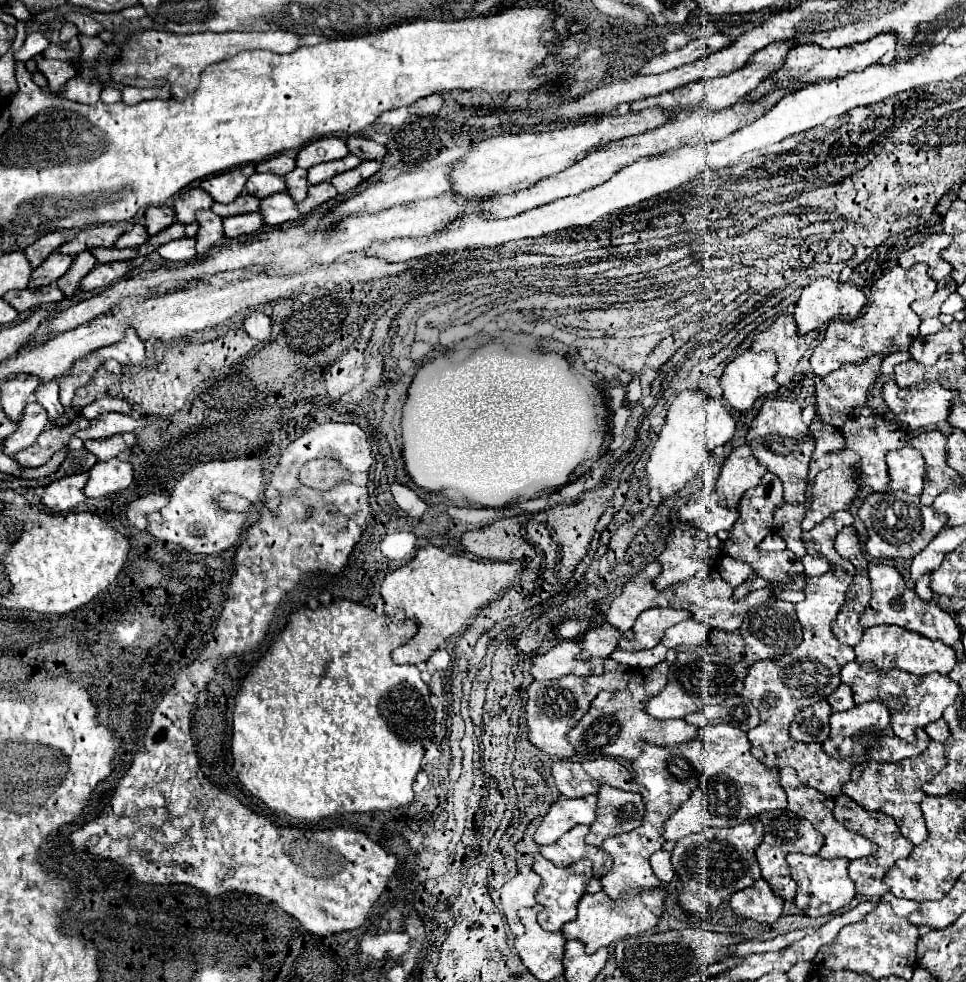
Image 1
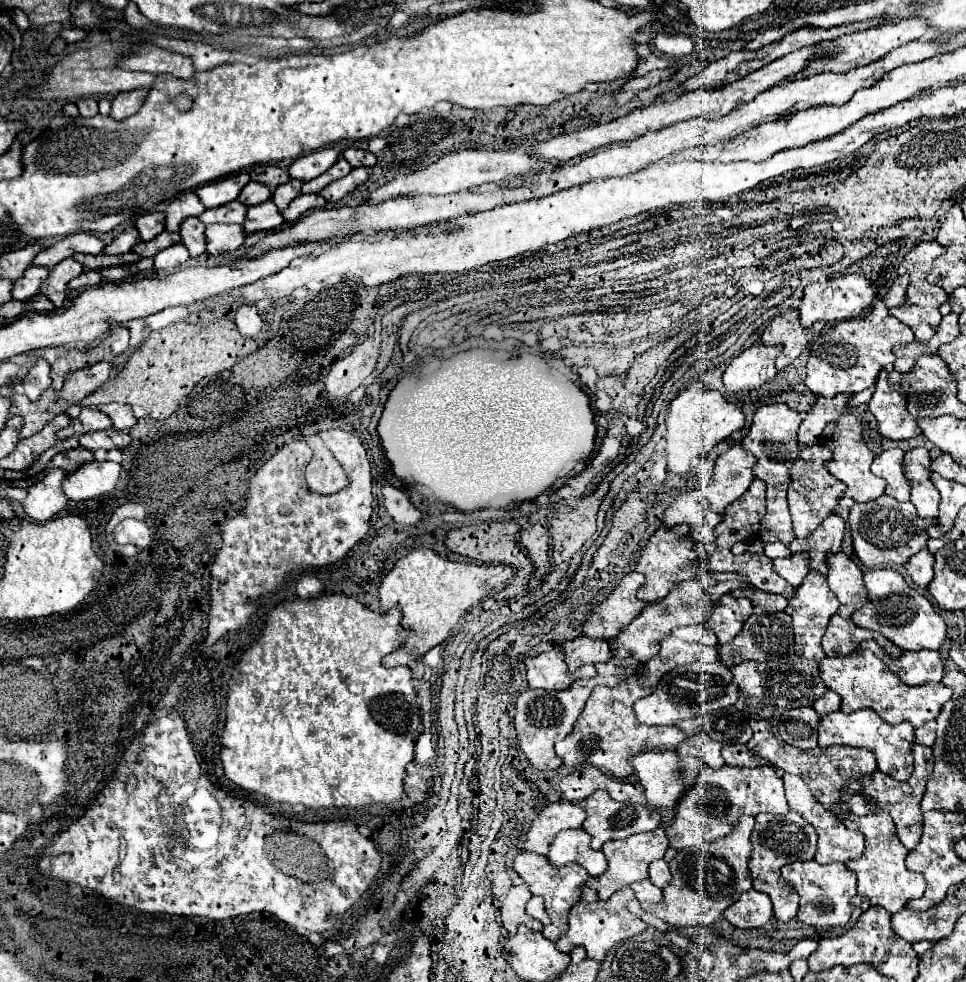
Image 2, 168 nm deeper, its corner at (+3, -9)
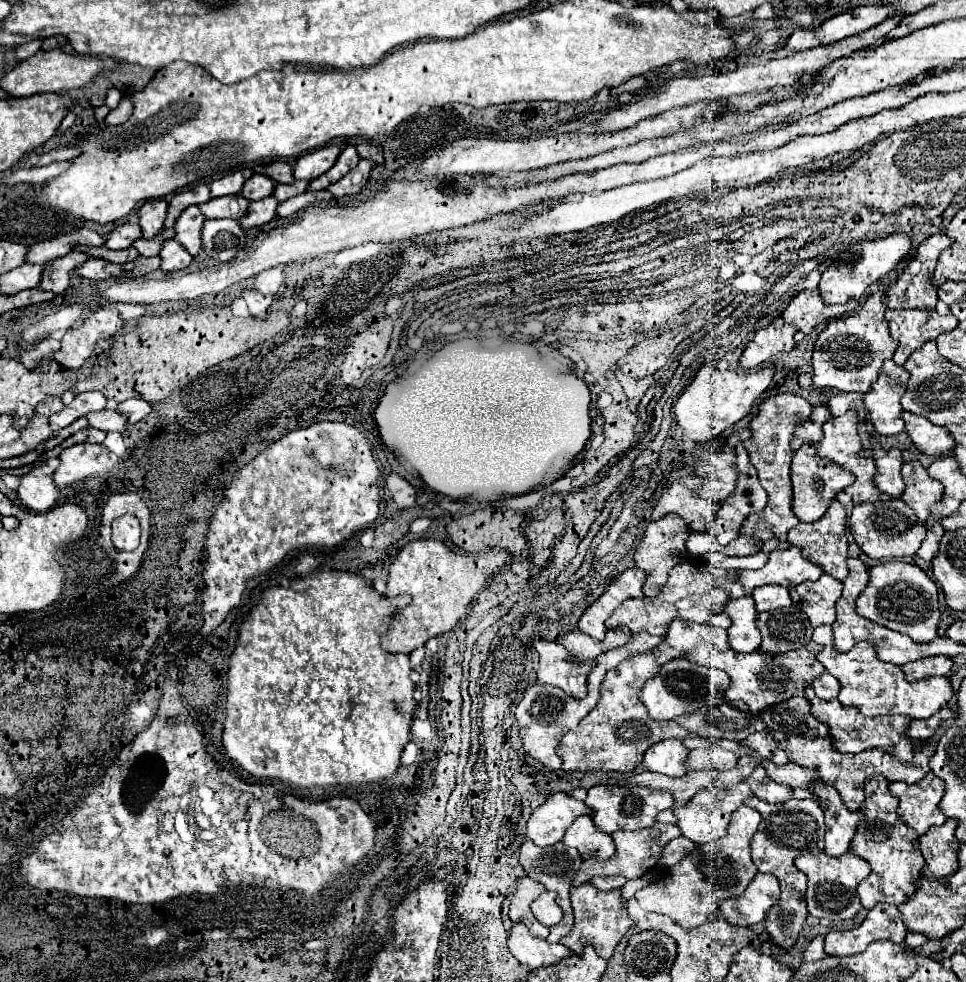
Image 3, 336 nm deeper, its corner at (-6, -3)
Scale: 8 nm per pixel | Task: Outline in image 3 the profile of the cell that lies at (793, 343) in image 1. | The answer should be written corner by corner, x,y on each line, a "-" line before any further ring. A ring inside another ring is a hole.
812,289
812,291
800,291
790,301
790,305
784,309
782,317
784,317
784,321
792,321
794,325
798,325
795,338
795,342
798,344
810,334
816,325
826,323
828,319
842,317
848,307
850,305
824,305
820,291

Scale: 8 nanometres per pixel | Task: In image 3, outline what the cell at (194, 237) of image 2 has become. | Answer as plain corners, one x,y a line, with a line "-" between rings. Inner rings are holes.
196,205
184,209
184,213
178,217
176,225
174,225
174,239
194,257
198,255
198,251
202,249
202,223
204,223
204,215
200,213
200,209

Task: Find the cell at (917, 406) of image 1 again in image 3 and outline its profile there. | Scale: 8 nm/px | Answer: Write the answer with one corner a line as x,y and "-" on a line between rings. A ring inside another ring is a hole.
892,359
884,361
878,379
864,395
864,409
880,435
898,435
904,431
904,421
900,421
900,397
906,391
906,383
898,381
898,373
906,373
906,369
898,367

